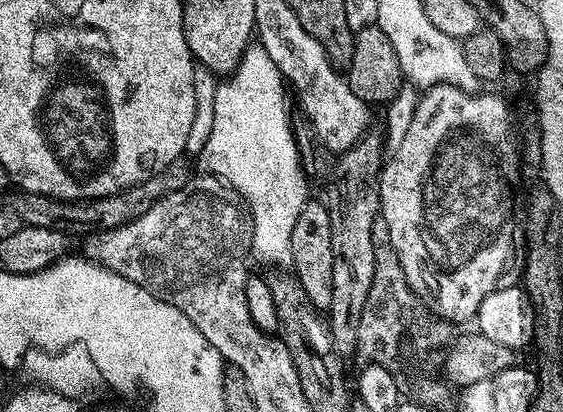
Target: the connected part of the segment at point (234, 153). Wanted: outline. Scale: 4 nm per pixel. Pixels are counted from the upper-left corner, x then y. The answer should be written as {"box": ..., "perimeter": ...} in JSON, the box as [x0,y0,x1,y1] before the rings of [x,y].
{"box":[200,42,308,260],"perimeter":[[[257,42],[251,43],[243,51],[226,78],[226,81],[223,79],[217,85],[212,132],[204,142],[200,161],[209,175],[225,180],[230,187],[235,188],[242,195],[250,210],[252,224],[258,227],[258,236],[251,236],[251,247],[256,256],[260,255],[272,260],[280,254],[289,253],[296,218],[300,218],[300,210],[304,210],[308,199],[308,193],[306,193],[308,181],[302,173],[302,164],[298,160],[292,116],[291,113],[286,113],[288,88],[276,62],[268,58],[268,50],[264,50],[264,46]]]}

